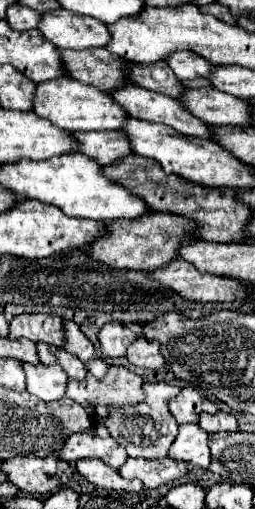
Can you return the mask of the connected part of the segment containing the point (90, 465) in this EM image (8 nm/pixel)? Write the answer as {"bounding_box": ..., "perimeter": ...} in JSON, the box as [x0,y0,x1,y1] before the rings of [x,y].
{"bounding_box":[76,458,142,492],"perimeter":[[[82,458],[76,462],[78,472],[92,484],[102,486],[102,488],[110,488],[110,490],[126,490],[126,492],[140,492],[142,490],[142,482],[140,480],[124,480],[114,468],[106,466],[102,460],[98,458]]]}

